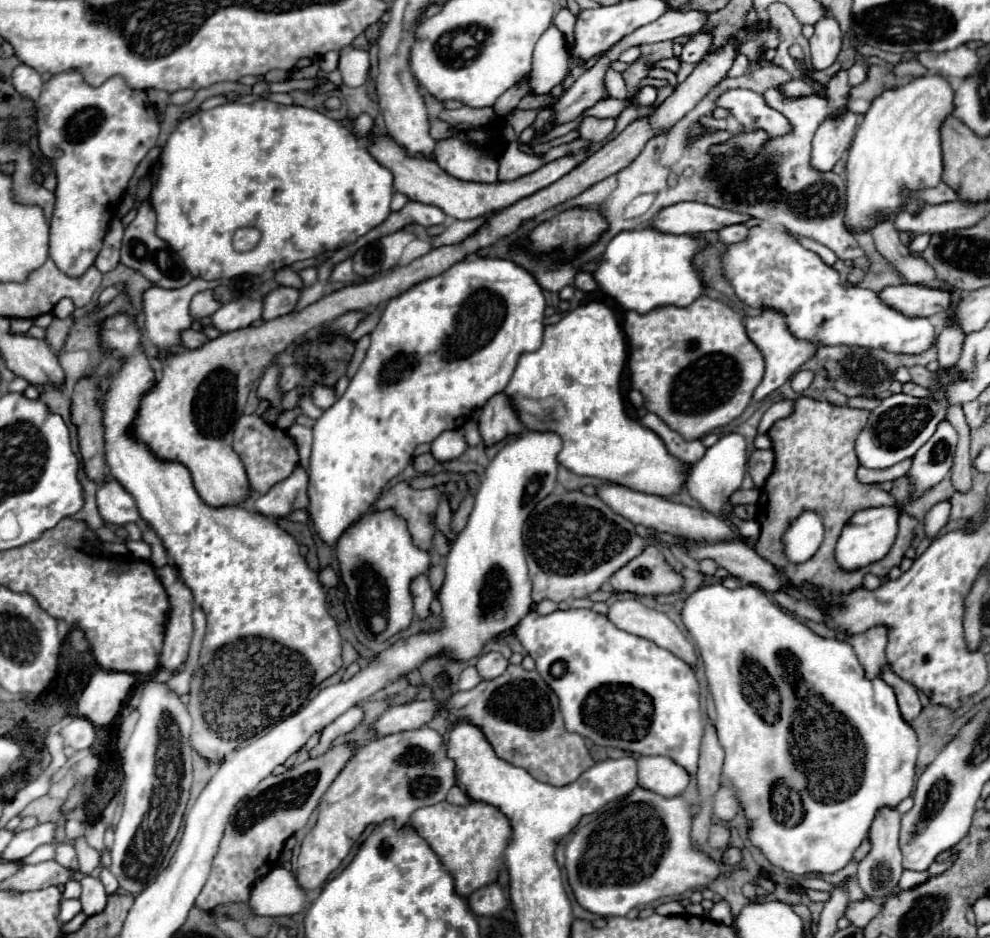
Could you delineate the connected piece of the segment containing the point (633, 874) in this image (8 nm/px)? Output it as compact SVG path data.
M636 787L600 817L578 827L568 841L566 873L576 901L594 915L616 917L662 897L708 887L722 871L708 853L692 845L690 829L690 803L682 795L668 799Z

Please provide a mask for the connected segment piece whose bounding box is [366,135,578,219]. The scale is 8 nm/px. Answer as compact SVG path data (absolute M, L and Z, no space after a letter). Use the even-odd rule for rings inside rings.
M378 135L374 139L366 137L366 145L368 145L370 155L382 167L386 167L386 169L392 171L392 175L394 175L394 189L396 191L408 195L412 201L436 205L446 215L450 215L454 219L474 219L474 217L480 217L480 215L486 215L486 213L498 211L498 209L506 209L512 203L516 203L518 199L524 199L524 197L532 195L532 193L536 193L536 191L552 185L554 181L558 181L560 177L564 177L566 173L570 173L578 165L578 159L576 157L562 157L562 159L556 159L552 163L546 163L538 171L528 173L524 177L518 177L518 179L514 179L510 183L482 185L482 183L466 183L466 181L460 181L460 179L448 175L446 171L442 171L438 167L436 161L418 159L418 157L406 155L406 151L398 143L394 143L392 137L386 137L386 135Z

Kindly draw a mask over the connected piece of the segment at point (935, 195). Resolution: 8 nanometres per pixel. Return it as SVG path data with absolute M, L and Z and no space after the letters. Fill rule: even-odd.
M940 183L938 187L934 189L926 189L926 191L914 191L914 195L924 201L924 203L930 203L930 205L938 205L938 203L948 203L948 201L956 201L958 199L958 193L948 187L946 183Z

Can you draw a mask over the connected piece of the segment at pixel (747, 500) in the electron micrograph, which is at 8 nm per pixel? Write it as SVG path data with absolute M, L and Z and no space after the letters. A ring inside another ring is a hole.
M738 489L738 491L734 491L734 495L730 495L730 505L736 507L736 505L750 505L750 503L756 503L756 501L758 501L758 495L760 495L758 489L750 489L750 491Z

